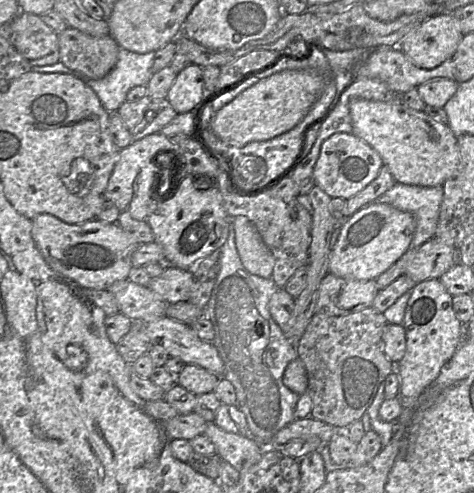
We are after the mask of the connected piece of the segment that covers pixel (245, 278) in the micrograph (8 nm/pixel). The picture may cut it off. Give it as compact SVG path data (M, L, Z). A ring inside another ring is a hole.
M229 216L229 233L220 248L219 272L210 299L205 307L205 315L210 319L215 336L213 344L224 362L223 378L235 388L236 407L242 411L248 423L249 436L263 448L269 446L275 434L295 419L294 411L300 395L283 384L282 377L287 365L298 356L296 345L286 338L281 328L272 318L268 303L278 289L271 277L263 278L248 272L243 266L235 245L233 218Z

